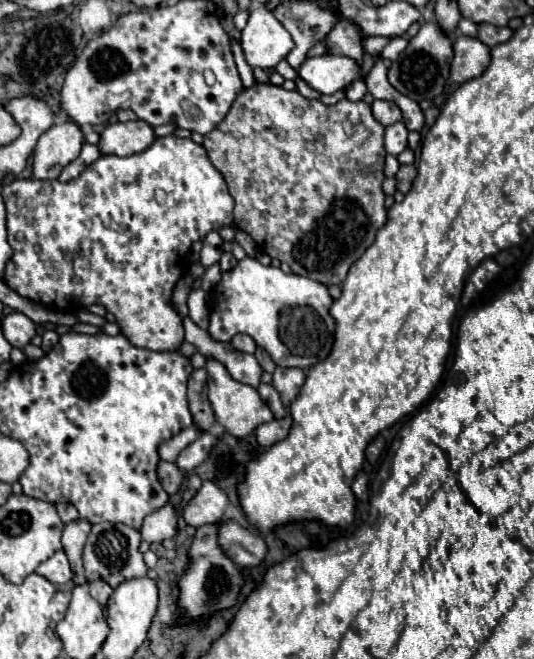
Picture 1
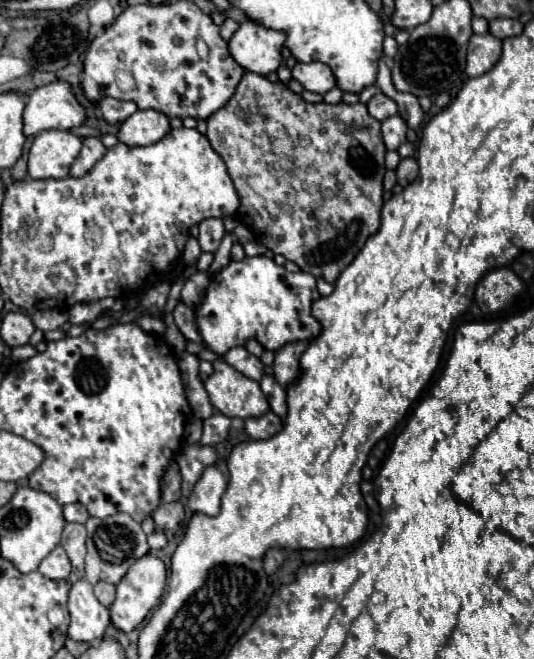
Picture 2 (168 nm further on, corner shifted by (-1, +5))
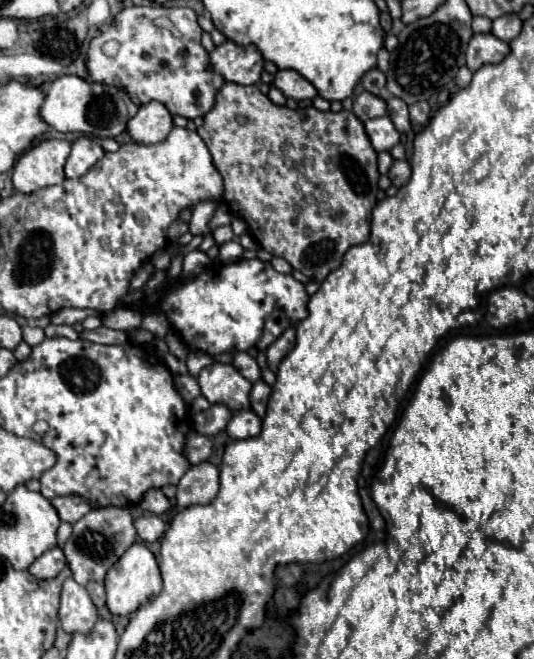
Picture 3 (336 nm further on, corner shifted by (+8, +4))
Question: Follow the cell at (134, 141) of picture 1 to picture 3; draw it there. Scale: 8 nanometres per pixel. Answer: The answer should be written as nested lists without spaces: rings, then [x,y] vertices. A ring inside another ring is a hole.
[[[149,102],[129,120],[129,136],[139,144],[155,144],[167,138],[173,128],[173,114],[161,102]]]

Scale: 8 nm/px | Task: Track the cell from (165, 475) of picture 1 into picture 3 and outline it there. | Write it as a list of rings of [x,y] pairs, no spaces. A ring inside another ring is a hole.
[[[149,490],[145,492],[145,496],[141,498],[139,506],[145,510],[145,512],[151,512],[151,514],[163,514],[167,508],[169,508],[169,500],[165,498],[165,494],[161,490]]]

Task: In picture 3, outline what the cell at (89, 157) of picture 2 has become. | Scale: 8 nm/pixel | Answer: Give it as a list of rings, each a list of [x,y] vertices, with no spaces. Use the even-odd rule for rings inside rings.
[[[85,136],[77,138],[71,144],[71,154],[65,164],[65,176],[67,178],[83,176],[103,154],[105,154],[105,150],[101,148],[101,144],[97,140],[91,140]]]

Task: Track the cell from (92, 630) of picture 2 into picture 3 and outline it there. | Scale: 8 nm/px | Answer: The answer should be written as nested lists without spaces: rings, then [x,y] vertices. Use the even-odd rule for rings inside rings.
[[[67,578],[63,582],[61,590],[61,606],[59,606],[59,620],[65,632],[81,632],[91,630],[93,624],[97,622],[99,614],[95,604],[91,602],[89,592],[77,584],[73,578]]]

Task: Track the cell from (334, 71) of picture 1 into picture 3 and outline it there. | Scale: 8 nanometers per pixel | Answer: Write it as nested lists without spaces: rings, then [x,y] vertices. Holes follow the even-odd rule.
[[[295,70],[277,72],[273,86],[279,88],[285,98],[293,98],[297,102],[317,96],[317,90],[313,90],[313,86],[309,86],[309,82],[305,82],[305,78],[301,78],[301,74],[297,74]]]

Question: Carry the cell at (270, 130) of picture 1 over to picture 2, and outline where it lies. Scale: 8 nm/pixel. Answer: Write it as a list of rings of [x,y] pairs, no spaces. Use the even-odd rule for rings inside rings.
[[[246,71],[240,85],[236,87],[236,93],[232,95],[232,99],[218,109],[216,113],[212,113],[208,117],[208,133],[206,133],[212,149],[224,159],[226,167],[228,167],[228,175],[234,181],[234,187],[238,191],[240,197],[240,209],[236,219],[240,223],[244,223],[248,227],[248,231],[254,235],[256,241],[260,241],[262,245],[266,245],[270,251],[284,255],[288,261],[296,263],[302,271],[312,273],[314,277],[322,277],[328,283],[334,283],[338,279],[338,275],[352,263],[352,259],[360,253],[360,249],[364,247],[366,239],[370,235],[374,235],[380,227],[380,209],[382,209],[382,177],[384,177],[384,141],[382,141],[382,131],[380,131],[380,121],[370,117],[368,109],[364,103],[354,103],[348,105],[344,101],[340,103],[308,103],[304,101],[300,95],[296,95],[294,91],[290,91],[284,83],[276,81],[268,81],[264,75],[258,73],[250,73]]]

